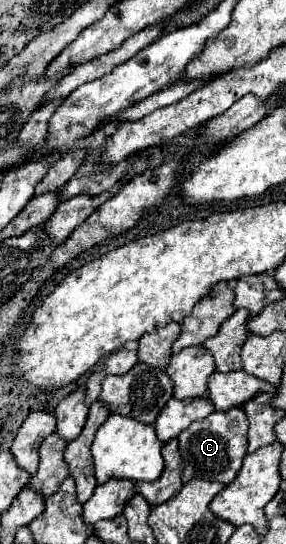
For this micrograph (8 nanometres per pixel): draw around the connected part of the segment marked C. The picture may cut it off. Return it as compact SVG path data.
M241 407L223 413L213 411L209 417L191 423L191 427L179 435L179 453L185 465L183 483L189 483L191 479L207 479L229 485L237 477L247 453L247 427L249 423Z

